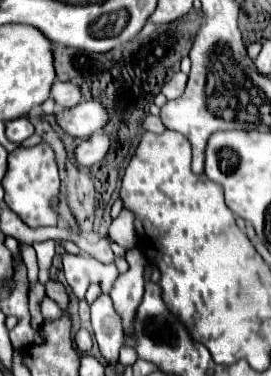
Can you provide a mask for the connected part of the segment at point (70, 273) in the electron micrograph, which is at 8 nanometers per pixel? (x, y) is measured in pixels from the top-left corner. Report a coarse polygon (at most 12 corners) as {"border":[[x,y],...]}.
{"border":[[64,253],[66,283],[84,297],[90,283],[109,294],[116,263]]}

